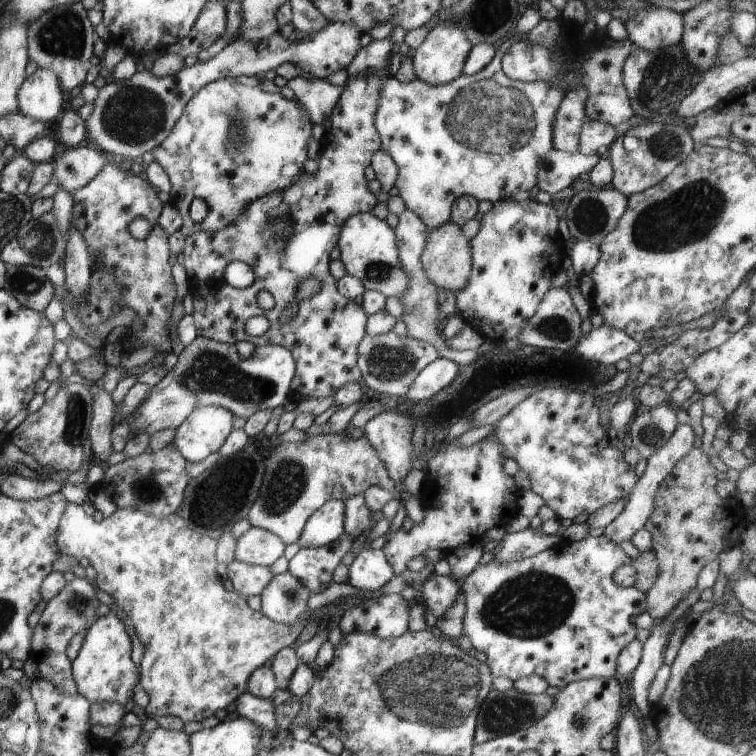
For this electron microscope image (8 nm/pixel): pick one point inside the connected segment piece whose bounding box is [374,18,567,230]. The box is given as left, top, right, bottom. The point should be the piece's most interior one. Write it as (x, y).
(483, 135)

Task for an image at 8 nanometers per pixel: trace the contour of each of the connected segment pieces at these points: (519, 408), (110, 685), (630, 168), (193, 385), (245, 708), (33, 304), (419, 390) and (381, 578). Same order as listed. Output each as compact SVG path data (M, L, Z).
M548 387L536 390L526 400L516 404L510 414L496 421L491 436L500 440L507 458L516 460L519 469L529 474L531 490L554 510L558 520L573 520L579 514L591 515L614 500L628 498L641 477L641 467L636 468L626 462L623 452L615 444L614 434L602 427L595 396L586 392Z
M110 609L104 618L98 618L86 631L78 656L71 661L73 678L80 693L91 704L94 702L118 702L126 706L138 689L140 672L132 661L132 640L124 622Z
M670 120L632 126L632 129L626 134L638 138L639 147L636 150L626 150L622 144L623 137L619 137L609 148L607 155L612 161L614 170L613 187L627 197L642 192L664 180L695 148L695 141L692 138L690 129L675 125Z
M198 335L188 346L185 346L178 356L174 367L156 385L151 387L146 399L134 408L134 412L126 418L124 432L129 436L148 434L153 436L160 430L178 428L186 416L206 405L227 408L234 416L248 418L262 409L274 409L289 401L290 383L295 375L296 363L290 349L280 345L269 344L257 346L249 358L241 357L236 345L220 343L218 341Z
M246 690L234 700L234 704L236 704L236 712L239 716L252 720L269 736L272 732L278 733L281 730L276 720L276 708L271 700L272 698L266 700L254 696Z
M7 265L7 268L3 289L22 306L44 313L55 297L55 288L46 276L47 269L30 265Z
M439 357L422 369L405 396L412 403L432 398L432 395L447 387L460 371L461 367L457 363Z
M366 547L355 556L349 566L347 583L359 590L375 592L378 588L382 588L394 575L394 569L390 566L382 549Z

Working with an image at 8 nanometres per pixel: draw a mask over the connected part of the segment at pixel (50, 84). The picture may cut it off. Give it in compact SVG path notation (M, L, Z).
M38 68L18 91L18 111L34 120L55 122L66 98L58 76L50 68Z

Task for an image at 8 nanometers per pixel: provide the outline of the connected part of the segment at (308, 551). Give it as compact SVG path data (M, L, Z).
M342 533L340 538L316 548L301 548L295 556L289 560L288 574L296 576L308 590L312 590L314 594L324 592L326 588L330 586L334 569L341 563L342 558L346 555L346 552L351 550L352 544L355 540L352 540L350 534Z

